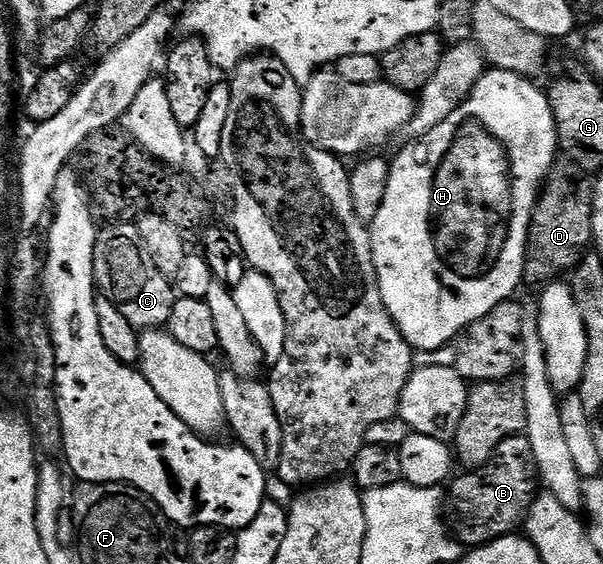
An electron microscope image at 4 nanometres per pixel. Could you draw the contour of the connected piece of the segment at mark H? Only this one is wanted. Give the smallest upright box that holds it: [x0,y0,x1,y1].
[371,70,559,352]

